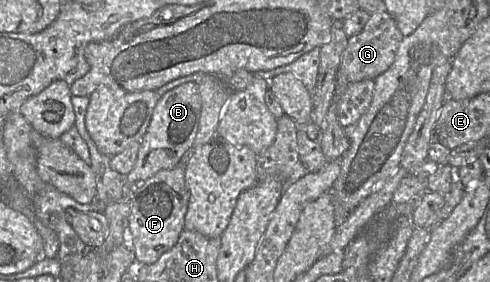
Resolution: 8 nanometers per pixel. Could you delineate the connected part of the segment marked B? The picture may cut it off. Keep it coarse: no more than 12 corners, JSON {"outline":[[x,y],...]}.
{"outline":[[196,82],[159,98],[128,183],[174,168],[194,142]]}

